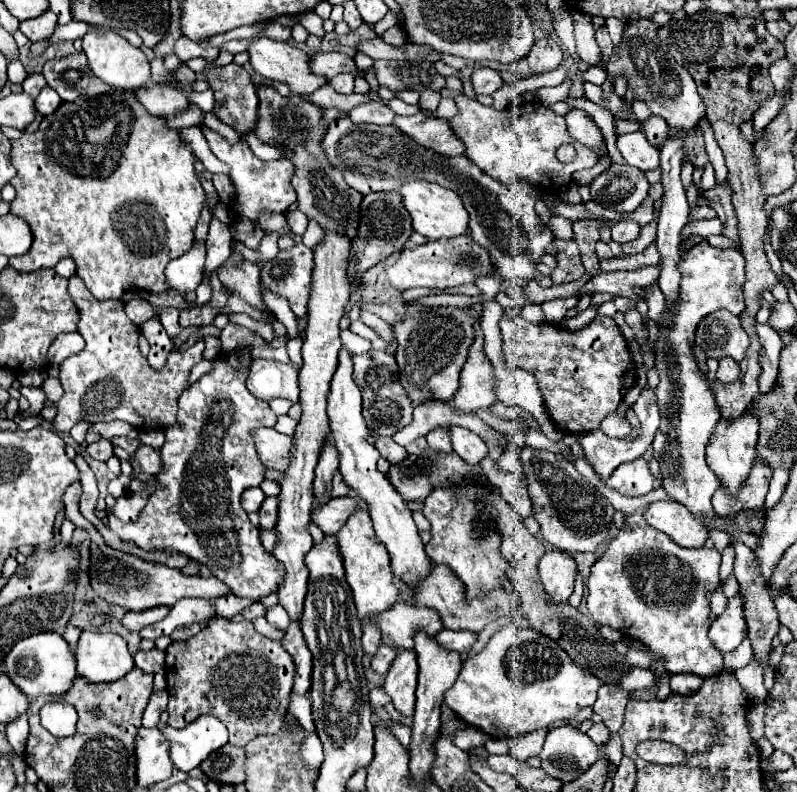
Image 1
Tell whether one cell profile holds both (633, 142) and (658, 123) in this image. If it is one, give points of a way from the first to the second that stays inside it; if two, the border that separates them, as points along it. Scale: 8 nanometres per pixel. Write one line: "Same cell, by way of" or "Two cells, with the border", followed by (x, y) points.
Two cells, with the border (641, 129), (644, 132), (644, 135), (646, 135), (646, 137), (648, 138), (648, 141), (652, 145), (654, 145), (654, 147), (659, 148)

